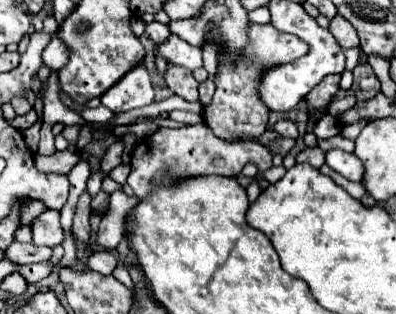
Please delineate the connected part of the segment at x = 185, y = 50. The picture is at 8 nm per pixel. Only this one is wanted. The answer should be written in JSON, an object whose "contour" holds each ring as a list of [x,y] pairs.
{"contour":[[[171,36],[165,44],[157,44],[157,54],[163,54],[167,58],[167,62],[185,66],[189,70],[197,70],[203,66],[203,58],[201,58],[201,48],[191,46],[187,42],[183,42],[179,36]]]}

